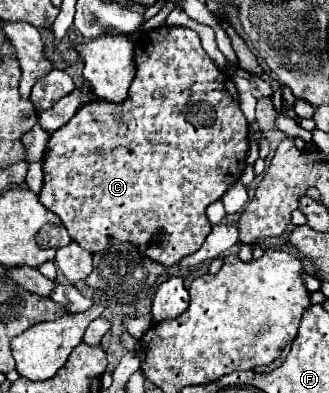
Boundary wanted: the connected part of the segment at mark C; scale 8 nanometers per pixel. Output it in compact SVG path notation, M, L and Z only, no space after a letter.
M158 27L152 31L144 31L140 39L134 45L136 51L136 79L132 81L132 87L128 91L128 99L122 103L108 103L102 99L90 101L78 109L78 113L58 131L50 135L50 141L46 143L46 153L42 159L42 171L44 171L44 185L40 195L40 203L46 205L50 211L54 211L64 227L68 229L72 241L76 241L82 249L90 253L98 253L108 249L110 245L118 243L134 243L138 247L138 253L148 257L156 255L156 261L172 261L172 265L180 263L184 257L196 253L200 245L206 241L208 233L212 231L212 225L206 217L206 207L214 201L218 201L230 183L236 183L246 167L246 153L248 153L248 123L244 113L238 105L238 91L230 77L216 69L216 65L210 61L210 57L204 53L200 45L200 37L196 31L190 31L186 27Z

